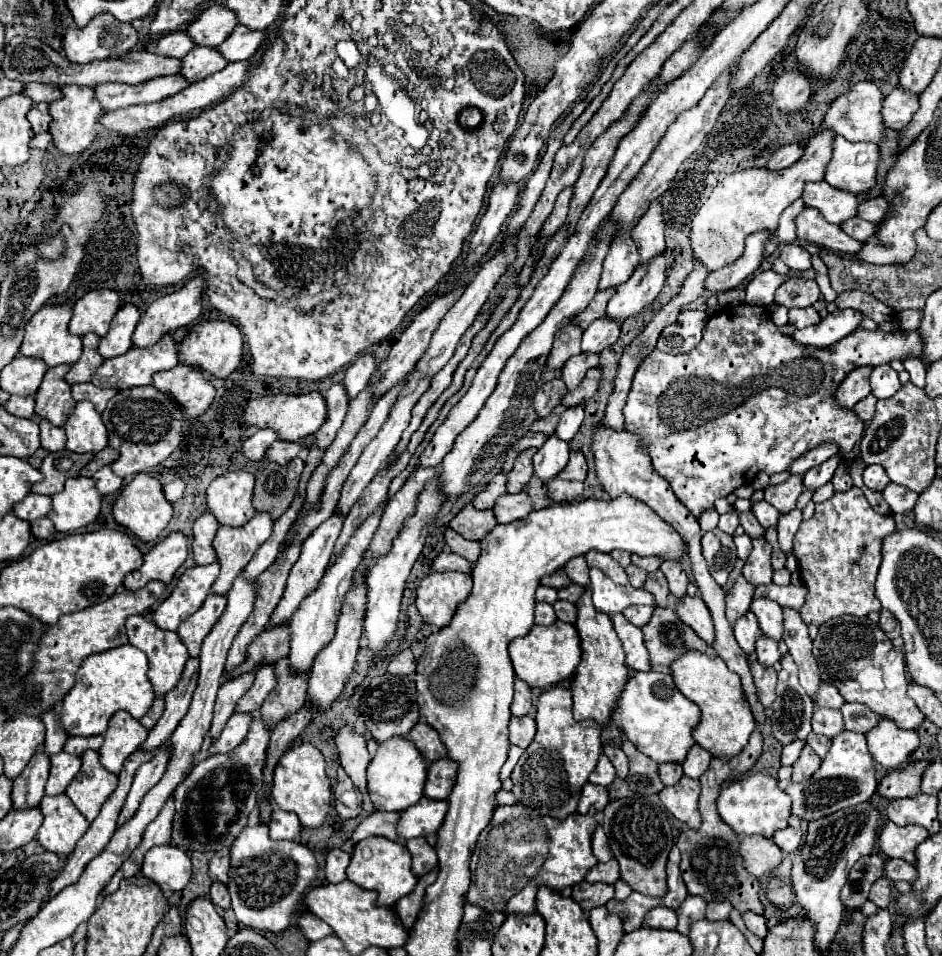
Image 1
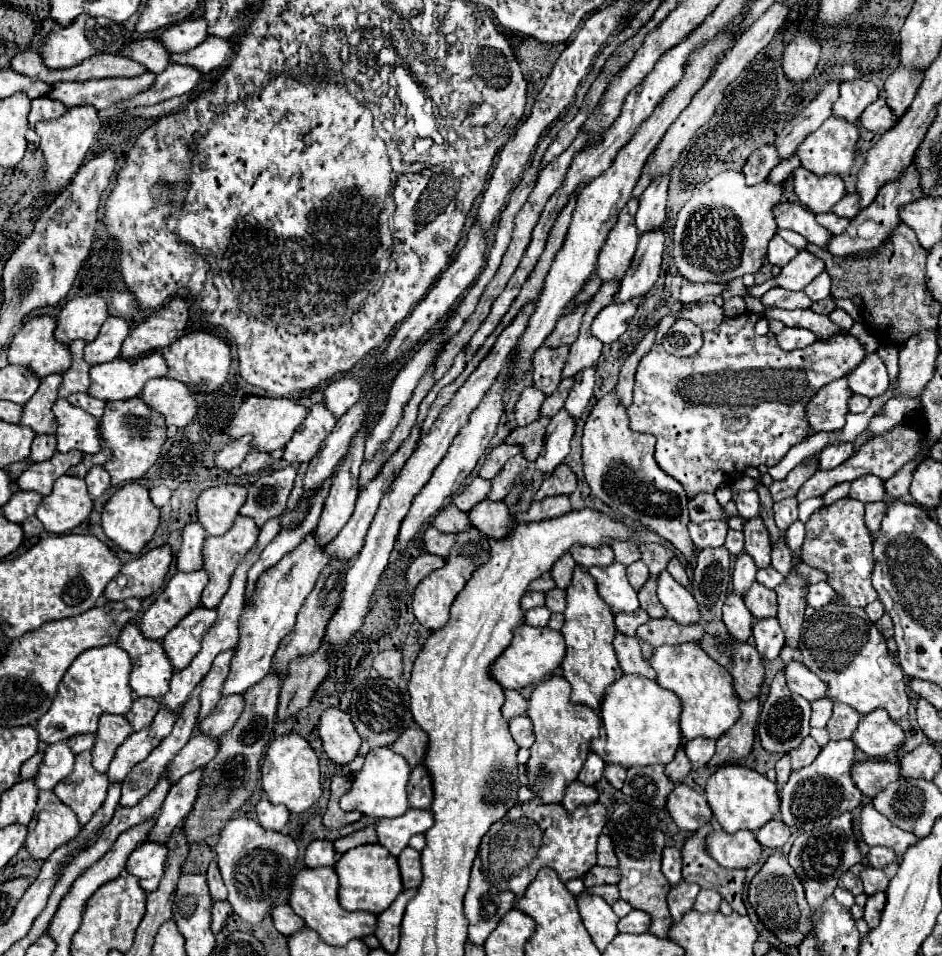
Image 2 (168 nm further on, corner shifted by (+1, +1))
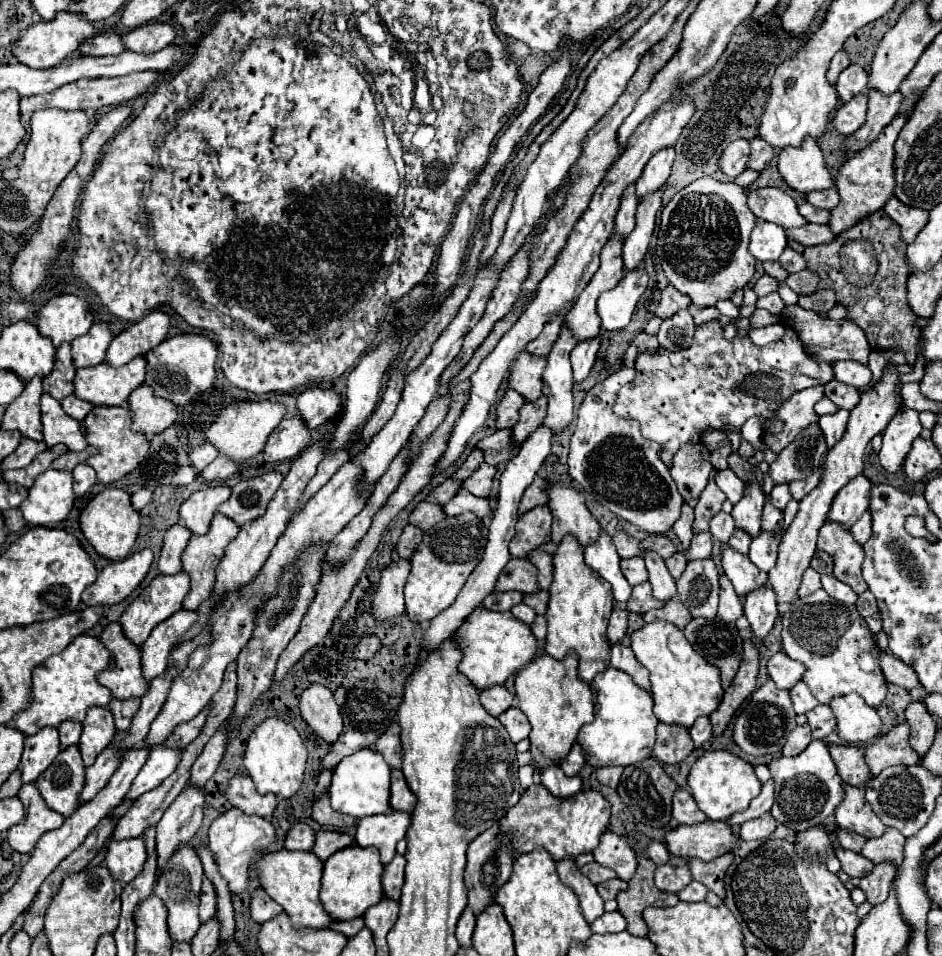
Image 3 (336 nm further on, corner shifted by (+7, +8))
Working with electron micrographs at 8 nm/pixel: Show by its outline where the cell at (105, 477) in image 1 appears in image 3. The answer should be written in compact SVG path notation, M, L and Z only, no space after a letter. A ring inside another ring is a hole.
M81 463L81 465L77 465L77 467L73 469L73 479L75 479L73 491L75 491L77 497L81 497L83 493L87 493L89 487L97 483L95 471L93 471L89 465L85 465L85 463Z

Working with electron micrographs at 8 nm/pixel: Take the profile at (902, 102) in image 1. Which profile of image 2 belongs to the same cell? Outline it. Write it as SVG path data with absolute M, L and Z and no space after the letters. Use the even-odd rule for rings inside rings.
M877 98L873 104L869 104L865 108L865 112L861 114L861 126L867 128L869 132L875 132L875 134L885 134L889 128L895 126L895 116L893 112L889 112L889 106L885 104L885 98Z

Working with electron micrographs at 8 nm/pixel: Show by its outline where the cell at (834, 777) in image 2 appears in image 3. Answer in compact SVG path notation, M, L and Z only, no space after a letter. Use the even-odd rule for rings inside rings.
M813 739L809 747L795 757L773 759L769 769L775 779L775 803L771 807L771 815L777 823L793 831L821 825L843 801L843 779L835 769L825 739Z

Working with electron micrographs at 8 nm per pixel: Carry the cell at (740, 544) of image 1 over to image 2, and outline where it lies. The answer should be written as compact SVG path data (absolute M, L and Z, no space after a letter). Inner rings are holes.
M729 528L727 540L725 540L725 548L731 554L741 554L743 552L743 532L737 532L737 530L731 530Z

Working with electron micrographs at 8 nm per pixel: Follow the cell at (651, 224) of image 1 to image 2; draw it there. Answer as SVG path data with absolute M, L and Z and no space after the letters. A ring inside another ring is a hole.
M671 174L655 176L649 188L645 188L645 192L639 196L639 212L635 216L639 232L663 226L669 182L671 182Z

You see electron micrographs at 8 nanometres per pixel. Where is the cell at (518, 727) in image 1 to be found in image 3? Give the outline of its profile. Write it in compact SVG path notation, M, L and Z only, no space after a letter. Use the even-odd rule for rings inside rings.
M517 707L507 709L507 711L499 717L499 721L501 721L503 727L507 729L507 733L509 733L509 737L511 737L513 743L519 743L521 739L527 739L527 737L529 737L531 725L529 725L525 713L521 713Z

